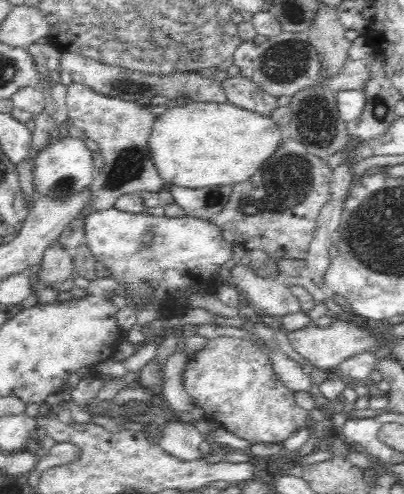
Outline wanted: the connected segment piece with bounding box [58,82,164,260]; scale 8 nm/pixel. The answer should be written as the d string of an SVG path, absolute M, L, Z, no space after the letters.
M72 82L67 86L65 94L66 124L80 128L85 138L96 142L98 152L102 157L102 168L94 174L88 190L91 193L89 204L80 208L78 216L66 226L58 238L58 243L68 251L70 259L78 256L78 248L86 240L83 234L85 218L91 212L103 211L115 206L118 198L123 195L154 192L159 193L164 181L158 175L150 151L146 147L146 140L156 116L150 113L148 106L140 107L132 101L104 96L94 92L84 84Z

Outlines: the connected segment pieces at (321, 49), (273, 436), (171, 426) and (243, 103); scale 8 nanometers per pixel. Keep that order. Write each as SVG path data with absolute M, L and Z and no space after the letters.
M319 2L316 16L306 31L309 34L309 44L320 55L323 76L332 76L340 72L349 58L348 51L352 42L347 42L344 30L338 20L336 7Z
M218 336L208 339L205 347L191 356L184 374L184 389L192 403L204 411L204 419L251 444L282 444L294 433L307 427L308 411L295 404L294 392L274 374L272 360L264 348L244 338Z
M181 420L168 421L157 443L170 454L182 461L197 460L200 457L202 436L194 425Z
M238 75L223 80L223 89L227 94L227 102L238 108L260 113L264 117L271 117L279 107L278 98L264 92L248 78Z

